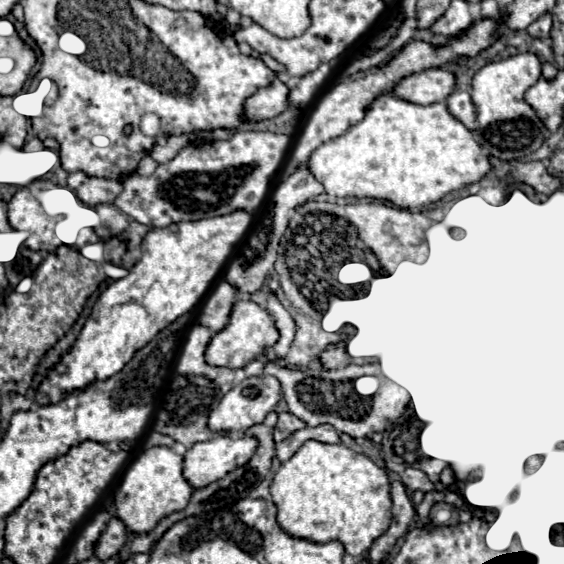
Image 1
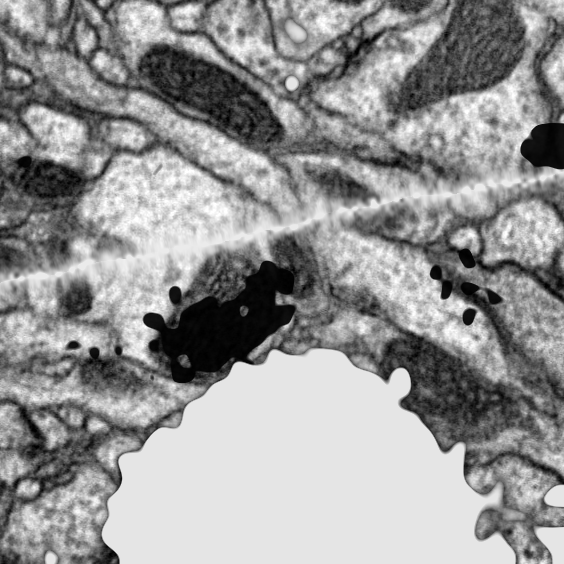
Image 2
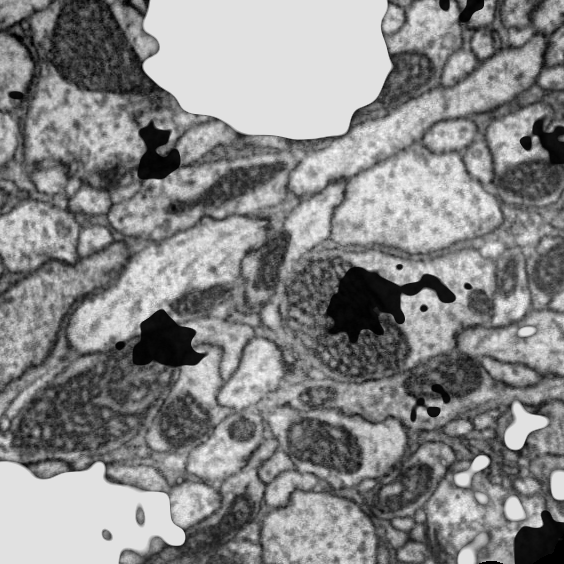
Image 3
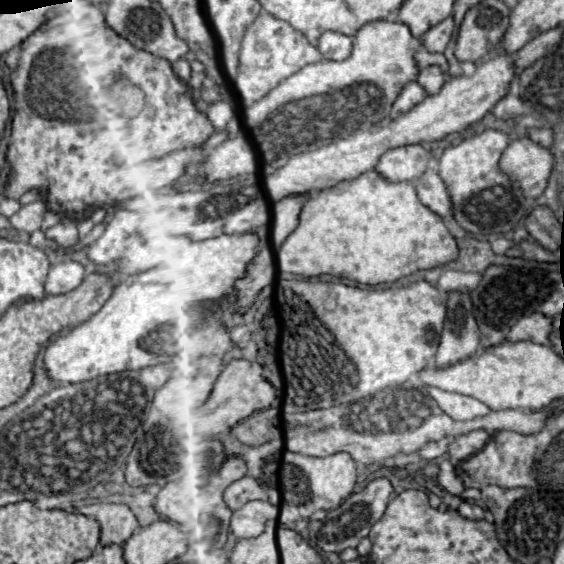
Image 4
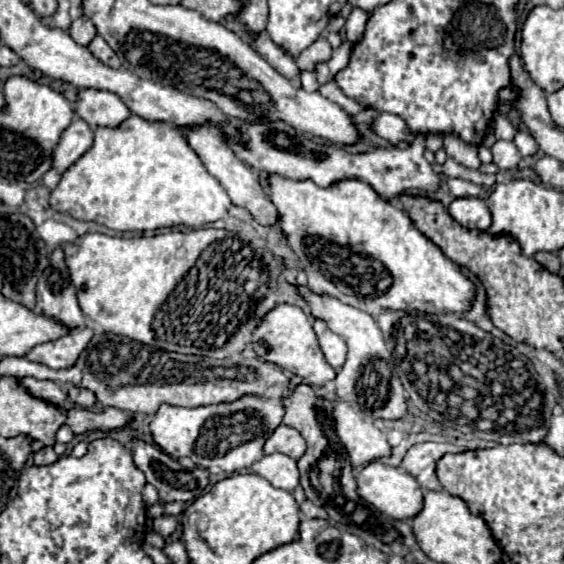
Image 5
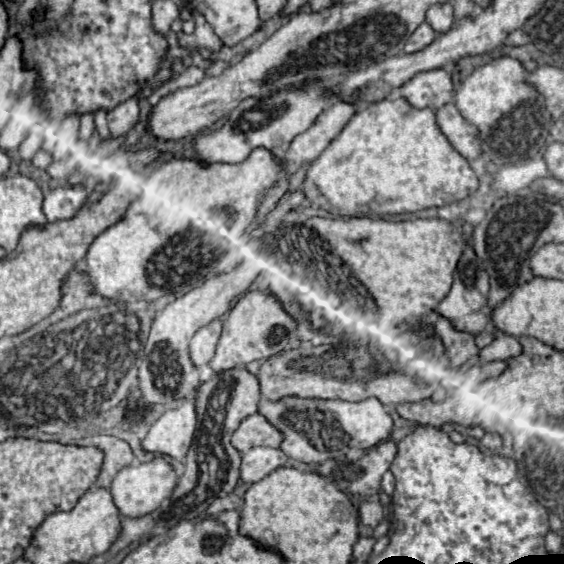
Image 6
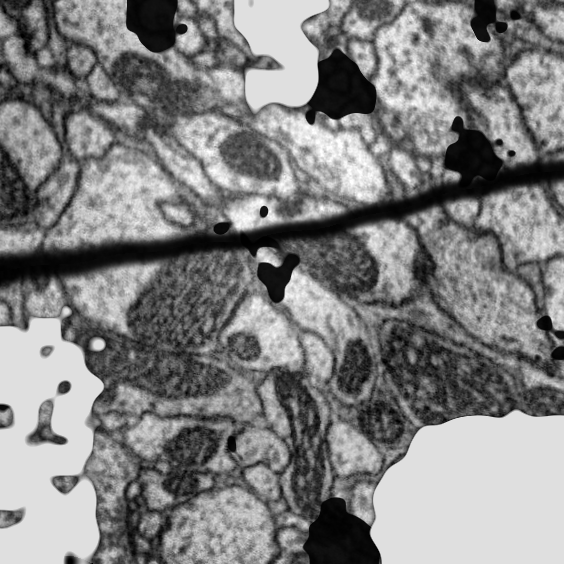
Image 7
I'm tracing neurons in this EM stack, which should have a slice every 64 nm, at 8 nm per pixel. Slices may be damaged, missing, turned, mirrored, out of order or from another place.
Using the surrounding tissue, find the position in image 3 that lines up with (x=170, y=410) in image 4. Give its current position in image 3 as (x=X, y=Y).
(x=197, y=373)

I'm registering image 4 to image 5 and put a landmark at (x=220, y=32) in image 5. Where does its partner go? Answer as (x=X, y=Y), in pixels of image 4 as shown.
(x=284, y=86)

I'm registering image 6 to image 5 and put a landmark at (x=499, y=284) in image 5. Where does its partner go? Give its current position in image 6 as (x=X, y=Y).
(x=36, y=277)

